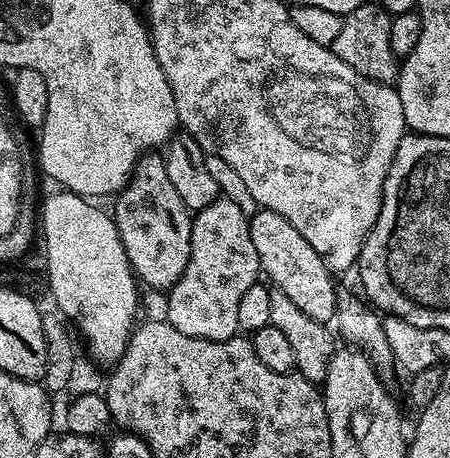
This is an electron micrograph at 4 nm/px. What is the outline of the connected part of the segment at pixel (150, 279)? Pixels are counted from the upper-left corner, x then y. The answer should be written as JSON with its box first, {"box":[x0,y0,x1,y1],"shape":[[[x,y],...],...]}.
{"box":[112,151,192,291],"shape":[[[158,151],[143,153],[130,175],[129,183],[117,194],[115,201],[118,202],[112,208],[112,216],[135,278],[150,289],[169,291],[188,265],[192,213],[168,179],[165,156]]]}

